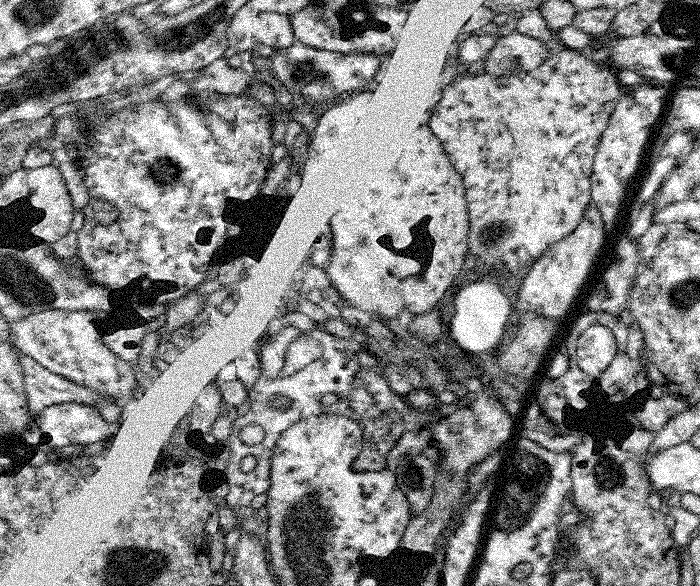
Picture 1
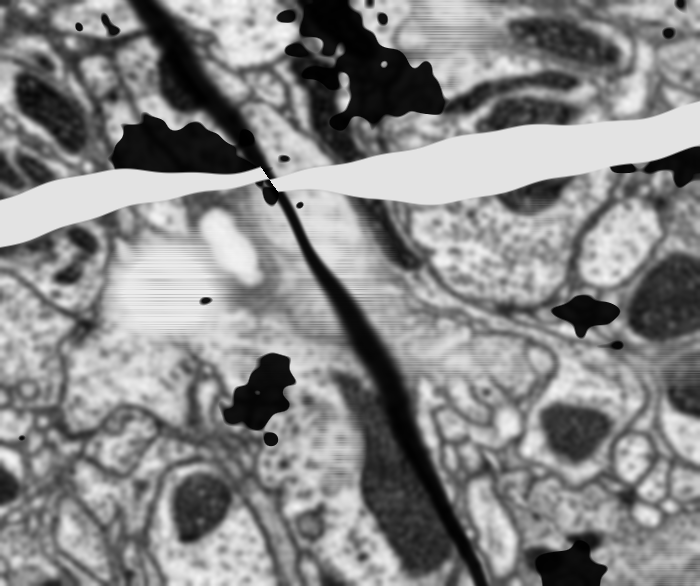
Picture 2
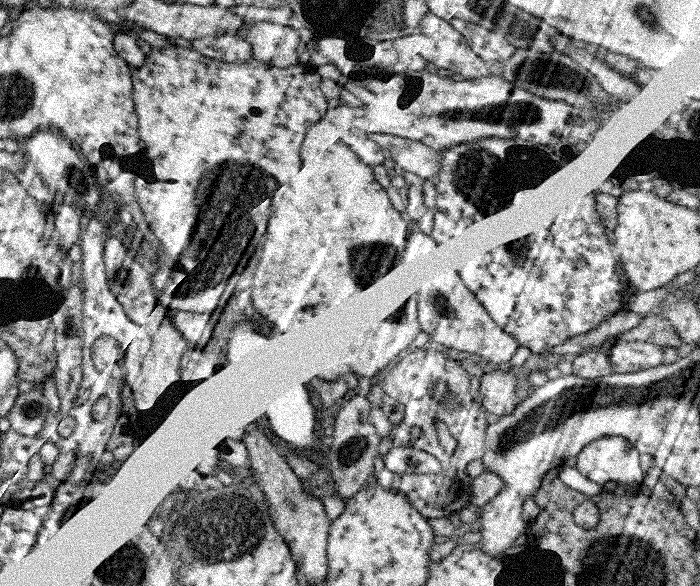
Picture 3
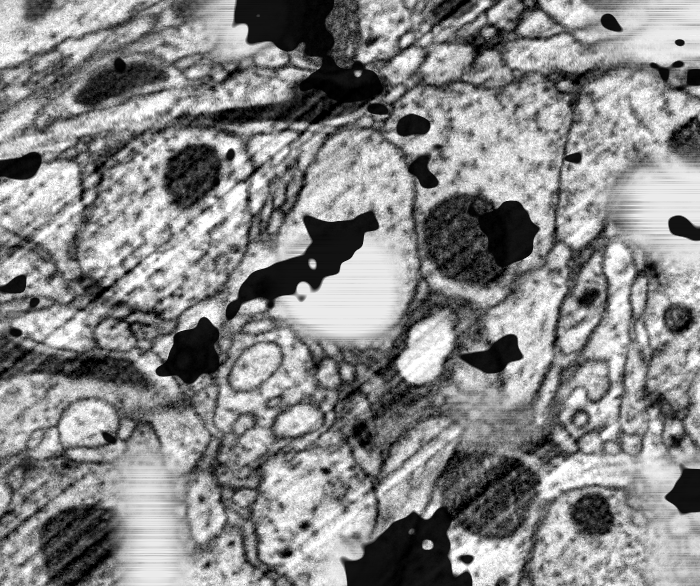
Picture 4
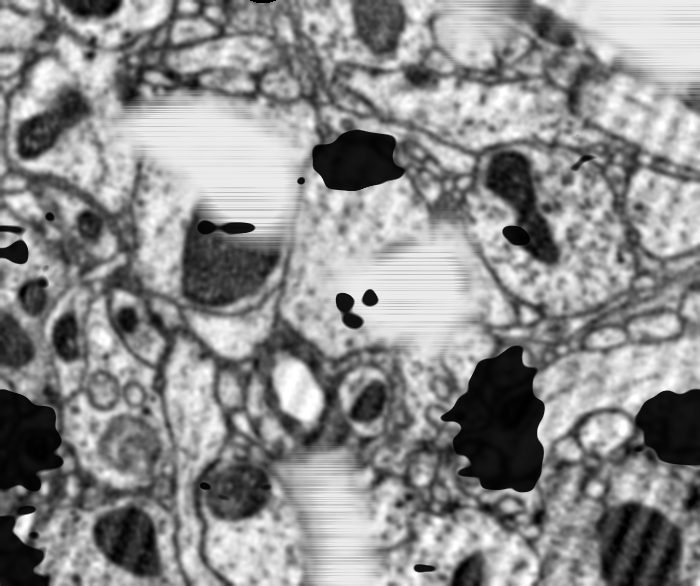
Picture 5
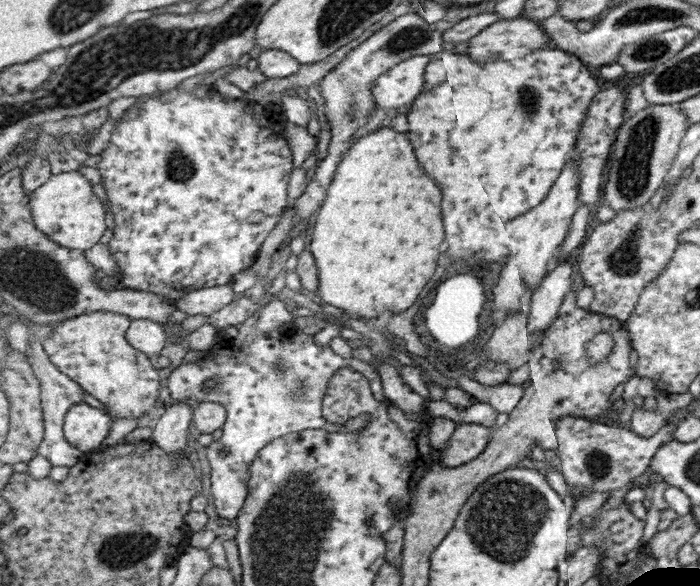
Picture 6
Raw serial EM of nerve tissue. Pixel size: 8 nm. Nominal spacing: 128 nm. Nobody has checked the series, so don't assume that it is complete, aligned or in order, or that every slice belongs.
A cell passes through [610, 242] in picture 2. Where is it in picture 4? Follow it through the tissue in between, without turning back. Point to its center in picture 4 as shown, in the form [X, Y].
[46, 205]

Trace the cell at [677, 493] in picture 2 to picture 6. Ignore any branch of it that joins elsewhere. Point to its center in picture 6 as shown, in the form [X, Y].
[28, 427]

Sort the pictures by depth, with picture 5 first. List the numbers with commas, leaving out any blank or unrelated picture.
5, 3, 4, 1, 6, 2

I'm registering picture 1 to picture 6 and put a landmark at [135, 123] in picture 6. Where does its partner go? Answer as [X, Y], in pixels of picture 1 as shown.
[114, 117]

